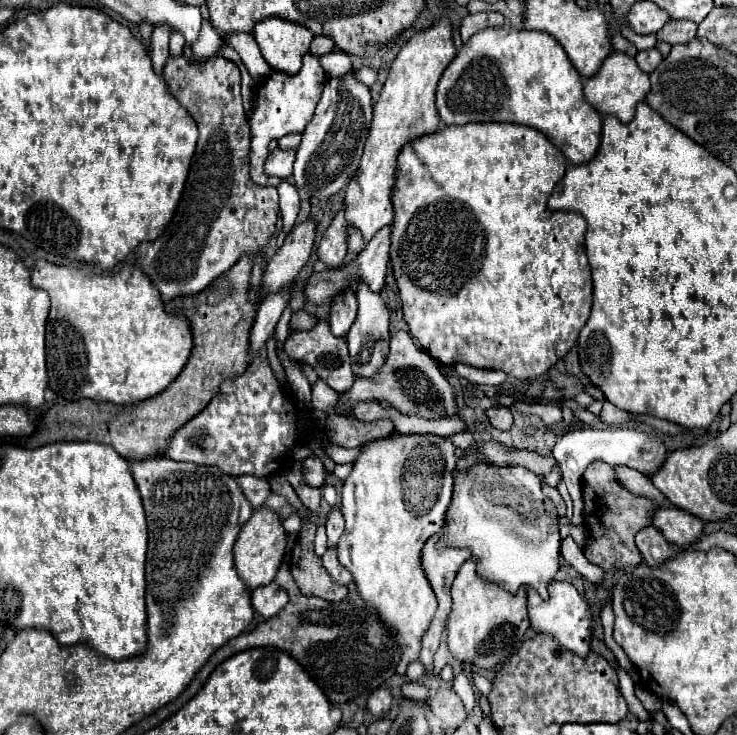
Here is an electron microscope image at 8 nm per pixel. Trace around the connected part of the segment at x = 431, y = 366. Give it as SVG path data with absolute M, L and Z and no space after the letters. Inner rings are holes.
M399 330L391 336L389 358L385 368L377 374L377 380L355 380L353 388L345 394L339 394L339 400L333 408L337 416L351 416L349 406L355 406L359 400L387 400L395 410L405 416L421 416L427 420L455 418L459 416L455 388L439 372L439 362L433 360L427 352L415 346L411 336L405 330Z

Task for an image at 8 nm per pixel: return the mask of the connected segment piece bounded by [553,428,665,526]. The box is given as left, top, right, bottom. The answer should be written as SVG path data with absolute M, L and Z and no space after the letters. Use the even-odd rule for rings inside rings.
M583 428L583 430L573 430L573 432L563 434L557 440L555 448L553 448L553 456L561 464L563 482L567 484L567 490L569 490L571 500L573 500L573 518L571 518L571 524L579 526L579 524L583 524L583 496L581 496L581 486L579 484L581 484L581 476L583 476L583 472L585 472L589 462L603 460L609 466L623 464L623 466L635 468L635 470L651 476L653 472L659 470L661 462L665 460L665 444L653 432L647 434L647 432L625 430L625 428L603 428L603 430L601 428L599 430Z

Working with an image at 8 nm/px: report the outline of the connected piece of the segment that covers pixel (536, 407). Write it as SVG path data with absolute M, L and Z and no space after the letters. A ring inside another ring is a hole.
M533 404L529 408L533 408L533 414L537 414L545 422L545 426L555 426L563 420L561 408L555 404Z

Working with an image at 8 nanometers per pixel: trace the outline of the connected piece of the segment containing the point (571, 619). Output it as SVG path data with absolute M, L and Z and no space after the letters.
M553 582L551 584L551 598L545 602L533 588L527 590L527 612L529 612L529 620L531 620L531 628L539 634L549 634L553 636L563 648L579 654L579 656L587 656L589 654L589 638L591 638L591 626L593 626L593 618L591 618L591 610L589 604L585 602L585 598L577 592L577 588L571 582Z

